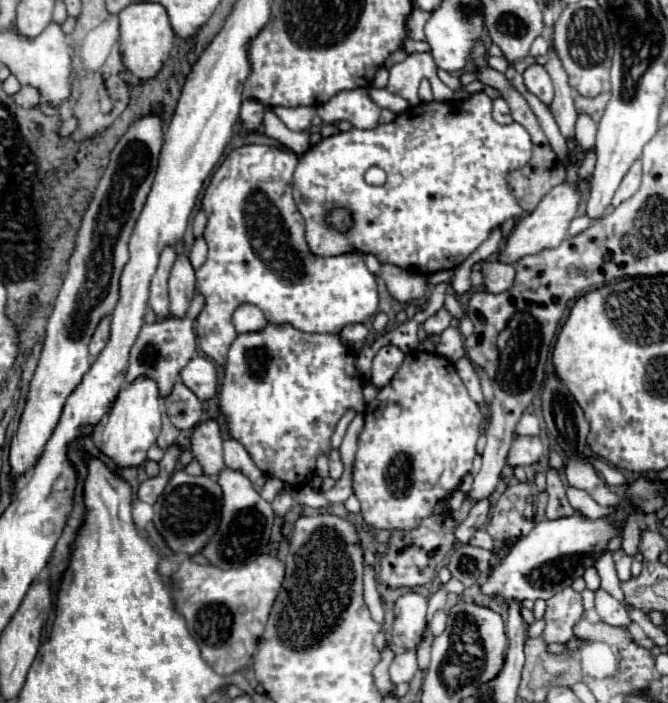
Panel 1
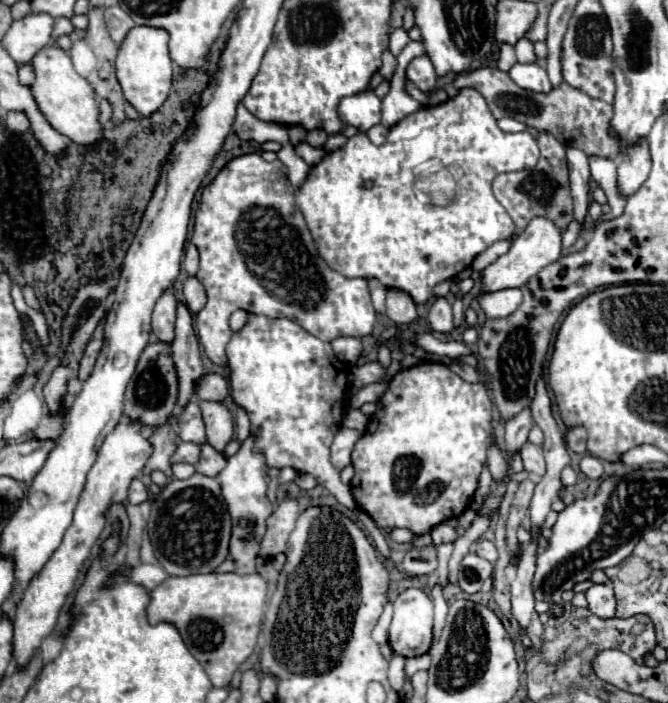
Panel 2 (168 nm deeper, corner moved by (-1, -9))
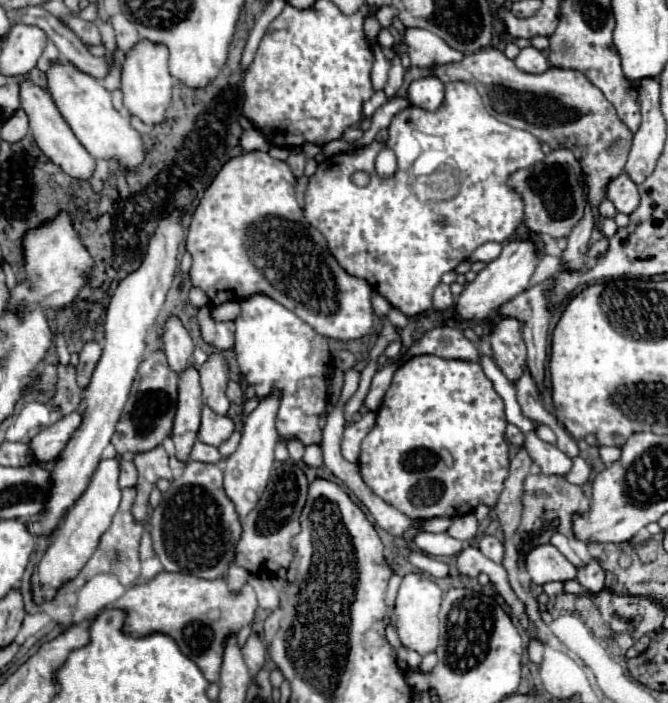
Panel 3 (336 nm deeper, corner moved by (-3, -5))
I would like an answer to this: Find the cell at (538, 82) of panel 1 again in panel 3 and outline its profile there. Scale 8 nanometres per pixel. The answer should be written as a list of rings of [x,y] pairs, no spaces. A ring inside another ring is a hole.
[[[532,46],[520,50],[514,64],[518,66],[518,70],[528,72],[528,74],[542,74],[542,72],[548,70],[548,60],[542,56],[542,52],[538,52]]]

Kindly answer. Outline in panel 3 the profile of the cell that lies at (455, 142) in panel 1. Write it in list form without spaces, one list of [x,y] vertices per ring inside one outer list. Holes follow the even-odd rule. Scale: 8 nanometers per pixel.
[[[450,82],[446,84],[445,95],[444,104],[436,112],[410,106],[394,116],[389,126],[392,132],[388,146],[394,150],[394,154],[402,154],[402,158],[398,158],[398,170],[394,176],[380,178],[376,174],[374,160],[380,148],[374,140],[370,146],[346,150],[320,162],[314,176],[310,176],[304,194],[304,216],[316,230],[324,234],[328,248],[338,264],[348,274],[366,278],[372,288],[376,288],[392,306],[402,310],[406,316],[426,312],[432,306],[432,292],[440,284],[442,274],[454,270],[462,260],[468,260],[468,256],[478,246],[492,240],[504,242],[516,232],[516,224],[522,224],[524,206],[518,194],[506,186],[506,178],[520,168],[530,168],[542,162],[544,158],[538,138],[526,130],[512,128],[490,116],[484,110],[482,98],[474,86],[466,82]],[[428,148],[434,152],[434,156],[444,158],[442,164],[454,164],[458,168],[462,190],[458,190],[450,202],[422,202],[420,198],[414,198],[414,190],[410,190],[410,154],[422,154]],[[358,170],[370,174],[370,184],[364,188],[352,184],[352,174]]]

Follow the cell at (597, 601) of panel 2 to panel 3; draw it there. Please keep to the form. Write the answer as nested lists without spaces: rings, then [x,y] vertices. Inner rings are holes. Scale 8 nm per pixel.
[[[592,560],[586,568],[578,570],[578,582],[586,588],[588,594],[600,594],[606,588],[606,576],[604,570],[596,560]]]

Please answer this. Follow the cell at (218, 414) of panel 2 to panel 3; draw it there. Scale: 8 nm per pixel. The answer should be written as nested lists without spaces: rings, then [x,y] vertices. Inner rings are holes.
[[[212,354],[206,364],[200,366],[202,374],[202,404],[210,406],[216,414],[226,416],[230,400],[226,396],[228,364],[222,354]]]

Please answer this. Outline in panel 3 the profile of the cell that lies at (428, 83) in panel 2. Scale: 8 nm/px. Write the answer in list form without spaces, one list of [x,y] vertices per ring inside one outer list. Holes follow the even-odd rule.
[[[408,28],[404,42],[408,46],[408,56],[412,60],[412,66],[416,68],[442,66],[442,64],[458,62],[464,58],[464,54],[450,50],[450,46],[446,46],[446,42],[442,42],[442,38],[438,38],[430,30]]]

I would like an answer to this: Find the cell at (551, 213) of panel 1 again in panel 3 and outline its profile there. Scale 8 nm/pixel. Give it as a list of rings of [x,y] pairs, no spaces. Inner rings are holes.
[[[528,238],[528,240],[510,240],[508,244],[504,244],[502,254],[488,262],[476,276],[474,282],[466,284],[464,292],[456,298],[456,314],[462,320],[484,320],[488,318],[492,312],[498,310],[498,306],[502,306],[502,302],[508,302],[510,298],[514,298],[516,294],[524,292],[528,288],[528,282],[536,270],[540,262],[540,252],[536,246],[536,238]]]

